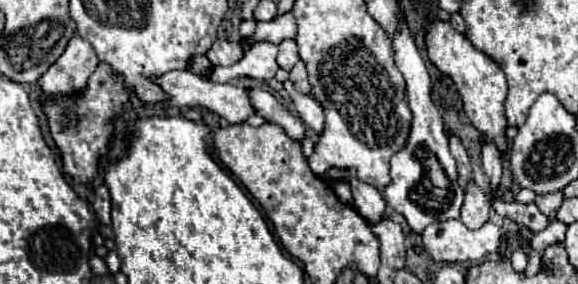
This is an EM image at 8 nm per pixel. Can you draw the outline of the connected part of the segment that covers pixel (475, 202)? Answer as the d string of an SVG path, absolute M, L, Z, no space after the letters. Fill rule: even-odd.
M471 183L467 187L465 201L463 201L463 207L461 207L461 221L469 229L479 229L487 219L489 219L487 197L475 183Z

